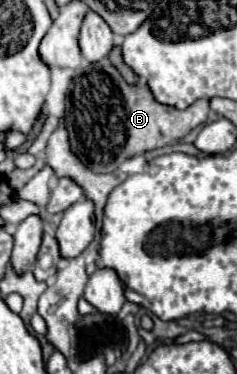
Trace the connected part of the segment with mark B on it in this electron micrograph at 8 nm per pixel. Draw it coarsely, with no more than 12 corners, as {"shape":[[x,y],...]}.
{"shape":[[107,59],[69,91],[73,151],[95,173],[207,121],[129,85]]}

